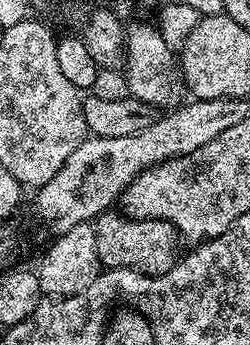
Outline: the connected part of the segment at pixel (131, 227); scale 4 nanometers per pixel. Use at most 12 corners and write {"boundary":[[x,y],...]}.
{"boundary":[[107,216],[92,243],[108,269],[176,263],[172,223]]}

